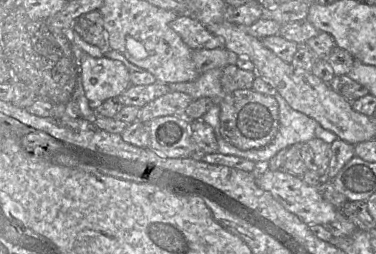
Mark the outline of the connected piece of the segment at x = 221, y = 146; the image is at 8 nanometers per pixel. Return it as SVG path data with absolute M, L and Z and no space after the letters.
M274 95L279 107L279 127L273 140L263 148L240 150L225 141L220 132L220 106L215 103L202 117L214 132L218 143L218 153L235 155L251 160L258 165L266 163L280 150L293 144L302 144L315 137L315 129L319 123L313 118L298 112L281 97Z

